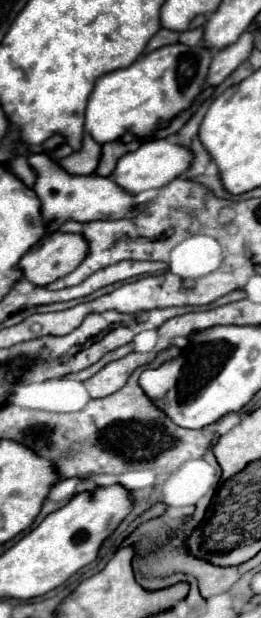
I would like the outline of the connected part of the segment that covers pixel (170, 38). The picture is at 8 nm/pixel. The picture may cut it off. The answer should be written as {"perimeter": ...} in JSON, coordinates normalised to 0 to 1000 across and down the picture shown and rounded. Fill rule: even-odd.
{"perimeter":[[[621,45],[621,49],[605,49],[605,52],[598,52],[598,58],[567,68],[559,84],[582,84],[582,81],[598,81],[598,78],[613,78],[613,74],[674,71],[674,68],[682,68],[682,61],[690,61],[690,55],[682,55],[682,52],[659,52],[659,49]]]}

